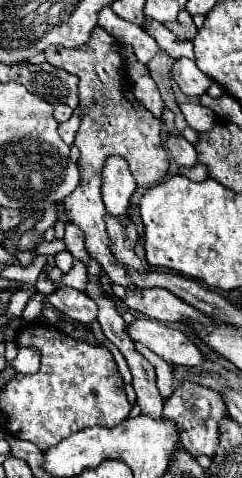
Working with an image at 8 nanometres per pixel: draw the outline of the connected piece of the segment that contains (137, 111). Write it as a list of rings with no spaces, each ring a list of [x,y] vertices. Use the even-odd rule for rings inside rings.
[[[101,26],[93,28],[91,38],[81,48],[65,48],[65,46],[49,46],[45,50],[47,62],[55,68],[61,68],[79,78],[79,106],[83,110],[81,126],[75,136],[75,146],[81,152],[77,162],[81,172],[81,184],[71,192],[63,204],[69,222],[79,226],[85,234],[85,248],[93,260],[101,264],[113,284],[121,284],[125,288],[135,288],[127,272],[115,262],[109,250],[109,236],[105,230],[105,206],[101,204],[101,168],[103,162],[117,154],[129,162],[129,168],[137,180],[137,186],[155,186],[161,182],[169,168],[169,154],[161,144],[161,126],[163,120],[155,118],[127,86],[125,66],[119,42],[105,32]]]

